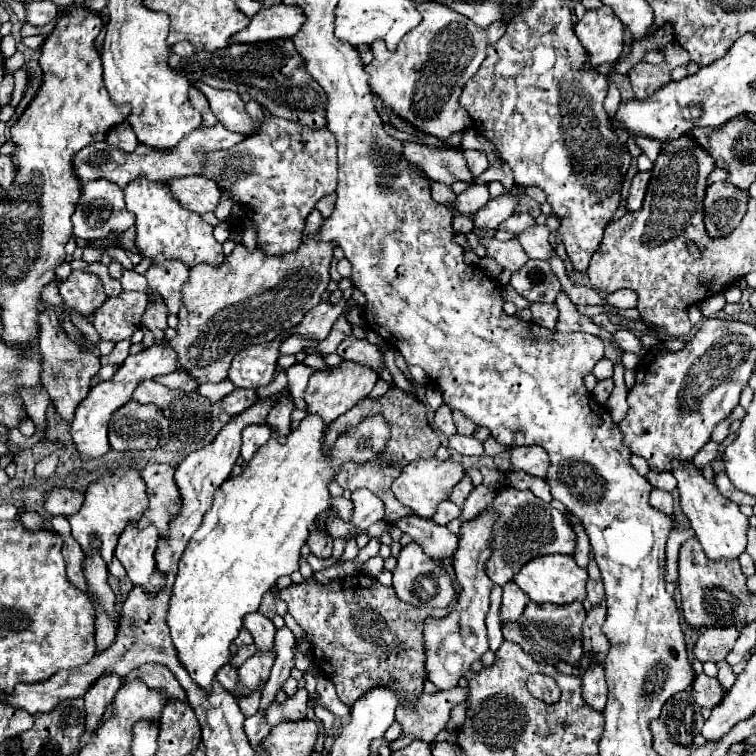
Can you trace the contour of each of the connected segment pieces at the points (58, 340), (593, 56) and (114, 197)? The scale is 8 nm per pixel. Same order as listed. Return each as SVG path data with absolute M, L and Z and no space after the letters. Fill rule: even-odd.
M45 310L39 316L39 326L41 326L41 336L39 336L39 346L43 352L43 386L49 392L53 404L57 406L59 414L71 422L73 414L79 406L79 402L85 400L89 394L89 382L93 376L99 374L99 358L87 350L81 350L77 344L67 340L65 330L61 328L57 314L53 310Z
M611 6L587 10L577 22L575 34L589 52L587 68L597 68L603 62L617 62L623 54L623 24Z
M95 180L83 186L83 196L73 214L73 236L81 240L105 240L111 234L121 234L135 224L135 214L125 208L123 190L109 180Z

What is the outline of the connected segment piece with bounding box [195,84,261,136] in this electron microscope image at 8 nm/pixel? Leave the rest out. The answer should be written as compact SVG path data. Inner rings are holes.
M195 84L195 86L207 96L207 100L211 104L211 112L219 118L219 122L227 130L249 136L249 134L255 134L255 130L261 126L261 122L253 122L247 116L245 102L239 98L237 92L207 88L207 84Z

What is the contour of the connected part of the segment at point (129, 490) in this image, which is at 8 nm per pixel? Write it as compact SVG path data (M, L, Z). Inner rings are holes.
M119 468L111 474L107 472L105 476L101 476L93 484L89 484L89 488L85 490L85 502L83 502L81 510L77 514L69 516L71 534L81 544L85 554L91 554L91 546L89 546L91 536L99 536L99 540L101 540L99 554L109 564L111 558L115 556L115 546L117 546L121 532L127 526L137 524L145 508L147 508L147 492L145 492L145 482L143 482L139 470Z

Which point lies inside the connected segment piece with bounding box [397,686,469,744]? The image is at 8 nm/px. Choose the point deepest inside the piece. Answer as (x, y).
(431, 714)

